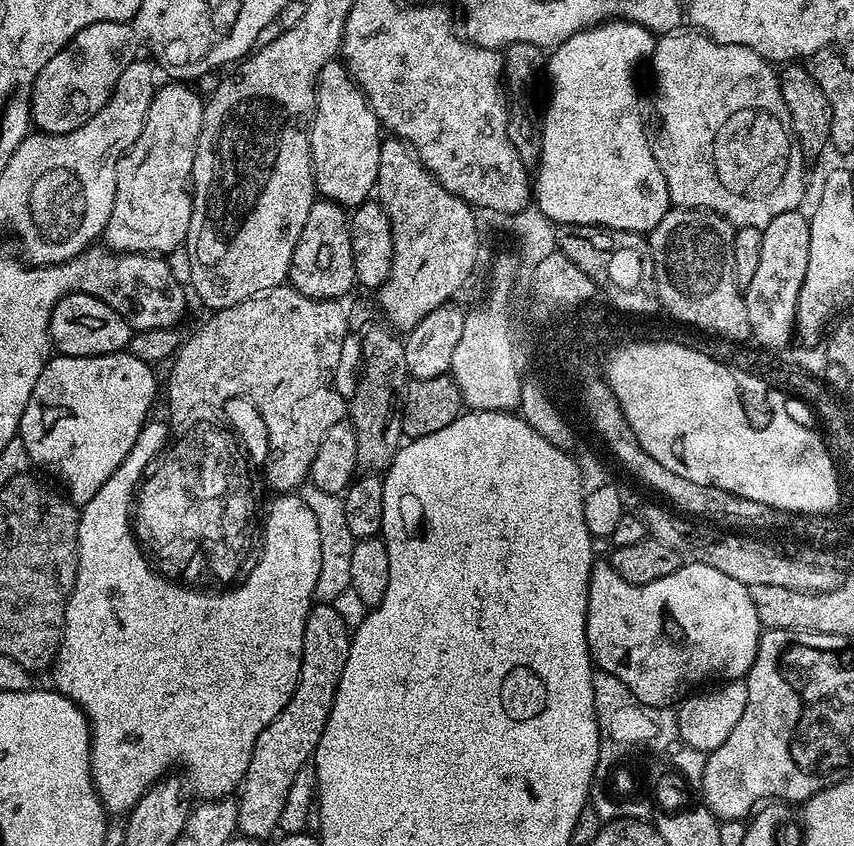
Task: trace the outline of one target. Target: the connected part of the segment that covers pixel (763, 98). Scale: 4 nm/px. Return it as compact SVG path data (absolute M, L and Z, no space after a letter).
M681 30L663 33L657 39L656 49L652 51L650 57L651 64L652 76L656 79L656 116L660 119L660 129L654 132L652 140L652 153L666 178L668 199L675 207L705 208L708 212L716 212L722 218L726 218L737 229L758 228L761 230L770 222L774 222L774 218L778 218L778 214L795 212L801 207L800 203L804 200L804 159L806 159L806 153L796 141L796 135L790 122L790 114L786 110L786 102L782 102L780 77L777 69L769 61L763 60L758 53L746 46L719 44L702 32Z

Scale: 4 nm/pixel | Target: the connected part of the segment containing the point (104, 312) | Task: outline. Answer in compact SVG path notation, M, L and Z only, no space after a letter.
M71 292L62 297L50 314L48 339L61 356L105 356L127 349L134 333L131 324L106 302L85 292Z

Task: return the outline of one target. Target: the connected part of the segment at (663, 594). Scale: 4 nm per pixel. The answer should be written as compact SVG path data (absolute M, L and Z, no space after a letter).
M684 562L678 570L674 570L674 574L666 574L666 578L658 578L658 582L631 584L613 570L611 563L593 563L588 583L588 625L586 626L586 638L588 650L592 654L592 663L599 671L614 674L614 678L621 680L630 690L630 694L634 694L634 698L638 698L638 702L646 706L667 708L675 705L689 691L687 688L691 684L702 683L707 678L708 672L712 676L724 676L720 678L727 678L729 681L747 677L756 657L756 647L760 645L761 635L762 625L754 610L754 602L748 585L738 582L738 578L730 578L730 574L722 574L722 570L714 570L714 566Z

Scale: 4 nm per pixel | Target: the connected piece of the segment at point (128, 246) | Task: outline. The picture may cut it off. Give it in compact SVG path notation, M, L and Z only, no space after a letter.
M167 83L157 87L142 134L118 162L114 210L110 210L110 222L102 237L113 252L167 254L188 239L194 154L198 134L202 134L205 101L187 83Z

